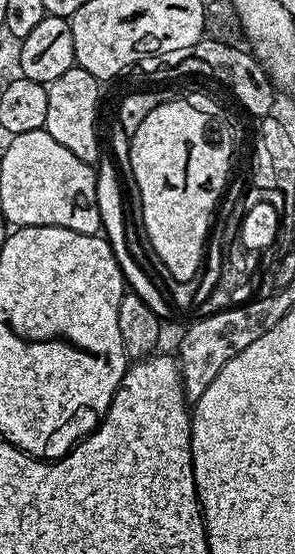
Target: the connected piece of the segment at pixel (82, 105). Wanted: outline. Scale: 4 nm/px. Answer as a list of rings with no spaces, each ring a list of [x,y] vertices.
[[[72,66],[68,73],[60,73],[56,81],[48,84],[46,92],[48,93],[48,117],[44,130],[68,153],[76,153],[80,161],[94,165],[100,158],[98,152],[98,87],[100,81],[92,77],[83,67]]]

